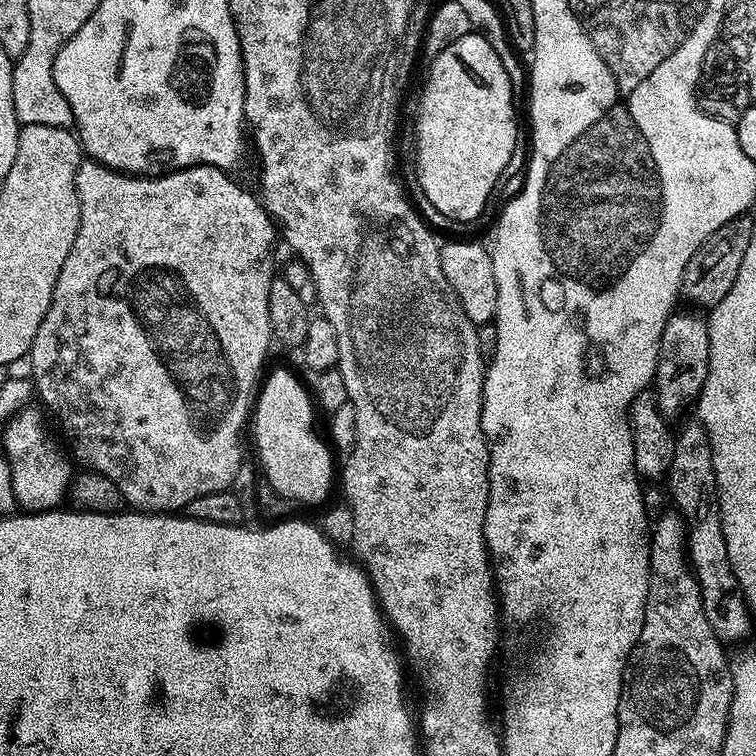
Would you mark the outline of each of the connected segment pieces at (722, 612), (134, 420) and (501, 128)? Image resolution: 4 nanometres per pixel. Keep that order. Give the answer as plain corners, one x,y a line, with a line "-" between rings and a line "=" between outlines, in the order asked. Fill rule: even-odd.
698,422
679,429
676,436
676,453
666,477
668,492
676,503
675,511
684,521
686,533
686,555
702,594
702,610
706,610
706,622
710,630
725,645
736,644
754,624
754,617
748,612
748,604
740,595
738,578
730,566
730,554
726,554
726,538
722,534
720,503
716,497
714,462
708,442
708,435
=
91,158
81,159
76,175
76,193
80,203
80,225
78,234
74,238
74,246
70,254
66,254
66,262
62,262
62,270
56,279
54,294
50,302
50,310
46,310
46,318
42,318
42,326
38,326
38,334
34,334
34,342
30,353
32,360
32,373
30,379
34,385
35,395
40,396
39,403
43,405
49,413
60,419
60,424
64,427
64,436
68,439
68,444
72,447
70,456
77,465
85,469
102,474
122,490
125,505
142,512
155,512
157,514
176,514
187,509
194,498
202,498
202,494
214,494
215,492
227,492
233,487
236,475
240,472
240,431
245,431
250,420
250,409
254,404
254,397
258,392
258,385
262,380
262,373
265,371
264,359
268,356
268,343
273,343
274,333
270,326
270,282
274,278
272,272
272,239
277,239
278,229
268,211
264,208
259,199
256,200
244,188
239,188
231,180
229,173
222,168
216,168
212,164
196,164
192,168
183,168
177,172
165,172
162,176
133,176
126,172
115,172
105,164
99,164
97,160
=
471,31
465,37
450,42
430,60
428,66
428,81
420,92
420,109
416,112
414,180
420,184
435,209
459,222
476,222
483,213
490,190
498,182
498,176
505,169
510,154
518,146
516,108
512,105
514,95
510,78
490,42
477,31

